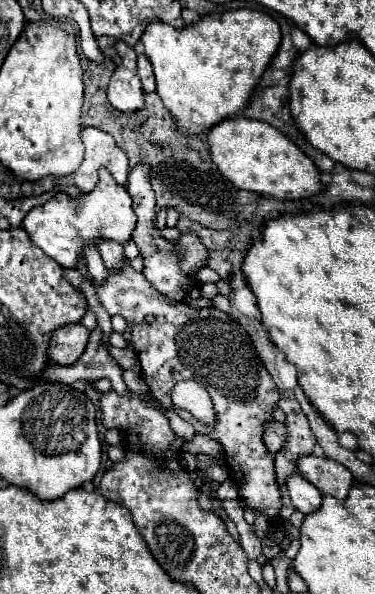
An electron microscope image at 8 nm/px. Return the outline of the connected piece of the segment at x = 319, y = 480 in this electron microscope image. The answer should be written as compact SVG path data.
M313 455L299 459L299 473L311 485L315 485L323 495L335 499L347 499L347 493L353 485L353 475L339 463L331 459L317 459Z

